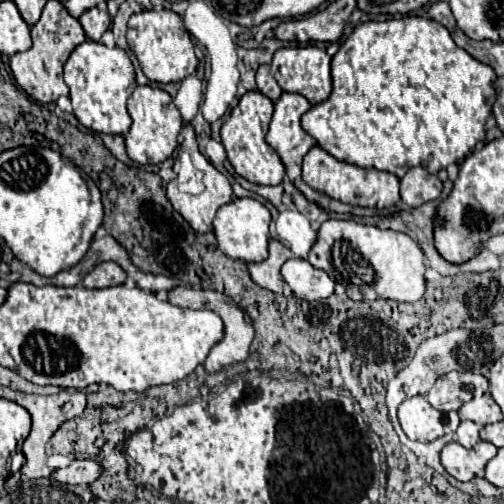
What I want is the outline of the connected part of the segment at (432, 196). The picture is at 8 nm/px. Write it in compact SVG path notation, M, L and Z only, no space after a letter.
M422 166L410 168L400 180L400 198L408 208L418 208L436 200L442 192L442 182Z

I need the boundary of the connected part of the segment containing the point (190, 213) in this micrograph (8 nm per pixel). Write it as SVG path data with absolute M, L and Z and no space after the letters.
M184 124L184 128L182 128L182 136L184 136L184 140L182 140L182 148L186 148L186 150L190 152L194 166L196 166L196 168L202 168L202 172L206 174L206 190L204 190L202 194L198 194L198 196L182 194L182 192L178 190L178 186L176 186L176 180L172 180L172 182L168 182L166 196L168 196L168 200L172 202L174 210L180 212L182 218L184 218L184 220L186 220L196 232L206 234L206 232L212 230L212 220L214 220L214 216L216 216L216 210L218 210L220 206L232 202L232 188L230 188L230 182L226 180L226 176L220 174L220 172L218 172L218 170L216 170L216 168L214 168L214 166L212 166L212 164L210 164L210 162L198 152L198 146L196 146L196 134L194 134L194 128L192 128L190 124Z

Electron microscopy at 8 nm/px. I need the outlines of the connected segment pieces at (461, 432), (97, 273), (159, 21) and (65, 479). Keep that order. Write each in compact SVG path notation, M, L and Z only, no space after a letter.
M464 420L464 422L460 422L460 426L458 426L458 430L456 430L456 440L458 440L464 448L472 448L472 446L476 446L476 444L480 442L478 432L480 432L480 426L478 426L478 424Z
M100 262L92 272L88 272L82 280L86 288L108 288L126 282L126 272L120 270L116 262Z
M142 10L138 14L132 14L128 20L126 38L142 66L142 72L152 82L180 82L184 76L196 72L198 58L194 54L192 38L184 30L182 18L172 10Z
M72 460L66 468L58 468L52 472L52 480L62 484L90 484L100 476L100 464L92 460Z

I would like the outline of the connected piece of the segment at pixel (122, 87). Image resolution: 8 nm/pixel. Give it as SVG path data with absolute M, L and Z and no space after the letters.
M92 40L82 42L64 64L64 82L70 88L74 116L84 128L100 134L120 136L130 130L132 118L126 110L126 100L138 84L134 80L134 66L122 48L108 48L102 42Z

